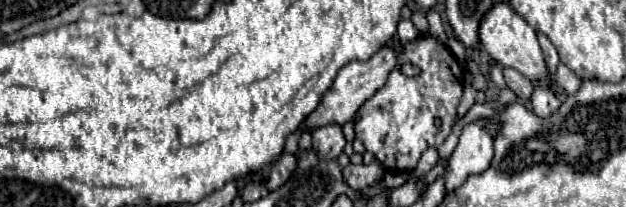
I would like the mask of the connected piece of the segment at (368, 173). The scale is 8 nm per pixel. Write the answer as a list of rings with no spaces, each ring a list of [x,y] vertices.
[[[372,161],[370,165],[344,167],[344,181],[348,183],[348,187],[352,187],[356,191],[372,187],[382,175],[384,175],[384,167],[378,161]]]

